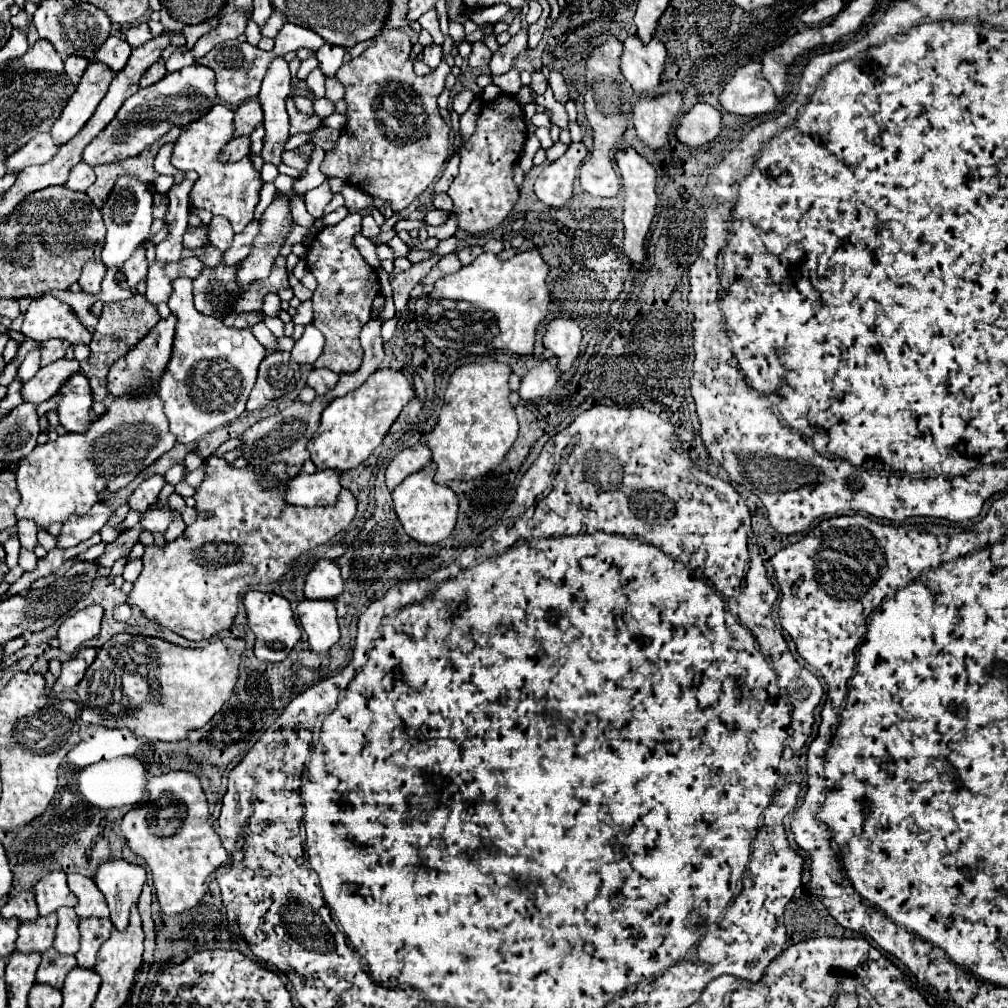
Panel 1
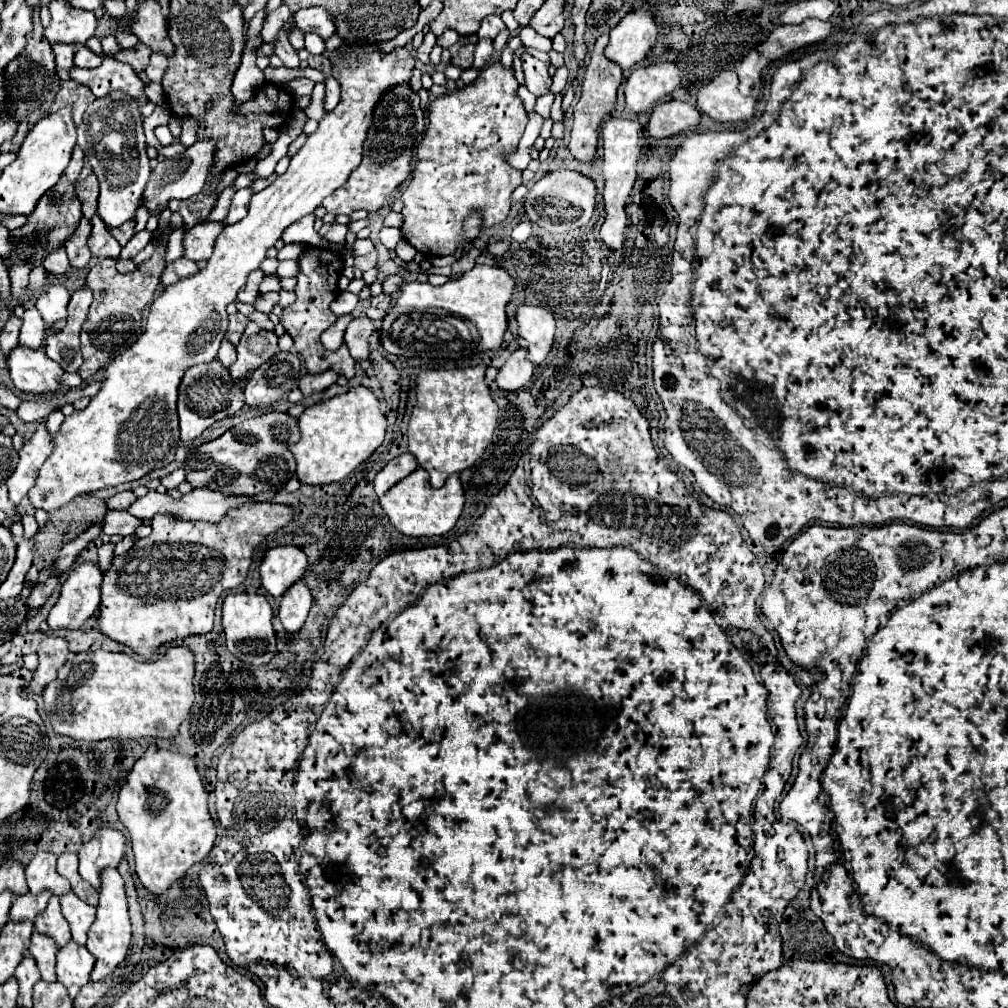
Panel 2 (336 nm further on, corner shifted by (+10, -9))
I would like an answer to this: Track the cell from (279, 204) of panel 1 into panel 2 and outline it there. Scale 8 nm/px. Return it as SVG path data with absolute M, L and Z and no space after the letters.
M342 42L336 54L338 56L334 56L330 62L332 76L340 82L342 88L342 98L338 106L320 120L318 130L310 134L306 144L298 150L298 154L292 156L288 170L282 176L276 176L276 180L270 186L266 186L264 190L256 192L250 198L248 216L234 226L226 226L220 232L208 264L202 270L198 270L198 274L182 278L160 292L160 296L150 306L146 328L140 334L140 338L128 350L118 354L116 360L104 370L100 392L90 400L90 404L84 410L74 410L72 416L64 418L60 430L54 436L54 454L50 454L50 458L46 458L46 462L42 464L36 484L28 494L34 508L42 508L46 512L58 510L76 496L140 480L148 472L164 468L174 460L180 440L176 402L182 376L190 366L196 366L200 362L212 362L216 358L228 326L226 306L236 300L236 294L246 284L248 274L260 266L260 262L266 258L268 248L276 244L276 240L292 222L300 220L306 214L312 214L328 194L338 190L348 180L350 172L362 160L362 144L372 126L374 108L388 90L400 84L408 84L412 78L414 54L406 46L394 48L392 52L382 52L376 42L368 44Z

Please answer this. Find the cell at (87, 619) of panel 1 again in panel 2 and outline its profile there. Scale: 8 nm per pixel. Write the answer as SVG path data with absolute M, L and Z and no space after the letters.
M94 562L76 564L62 582L60 598L52 606L46 622L50 630L78 630L98 610L102 570Z

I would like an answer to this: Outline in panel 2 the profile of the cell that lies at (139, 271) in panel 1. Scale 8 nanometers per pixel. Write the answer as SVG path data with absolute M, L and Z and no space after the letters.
M142 230L142 232L138 232L138 234L134 234L132 238L130 238L130 242L122 248L122 252L120 252L120 258L134 258L148 242L150 242L150 238L152 238L152 234L148 232L148 230Z

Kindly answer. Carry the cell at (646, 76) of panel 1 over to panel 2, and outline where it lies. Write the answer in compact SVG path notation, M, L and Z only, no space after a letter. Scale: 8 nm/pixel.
M644 4L628 12L618 26L610 30L610 42L604 50L606 58L618 62L624 70L640 64L656 42L656 4Z

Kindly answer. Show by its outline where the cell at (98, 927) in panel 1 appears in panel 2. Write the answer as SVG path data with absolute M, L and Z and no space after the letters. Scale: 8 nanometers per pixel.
M72 890L60 896L60 906L62 906L64 918L72 928L72 940L78 944L86 944L86 932L94 922L96 908L82 902Z

